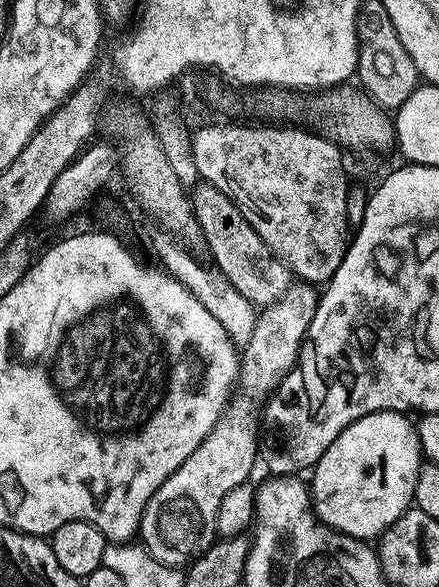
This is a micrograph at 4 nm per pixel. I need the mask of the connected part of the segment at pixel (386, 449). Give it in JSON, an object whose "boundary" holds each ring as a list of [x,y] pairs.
{"boundary":[[[391,409],[366,415],[353,425],[346,426],[338,439],[334,439],[334,443],[330,443],[330,447],[326,447],[326,451],[320,454],[310,473],[310,498],[311,507],[321,525],[337,533],[345,533],[347,537],[376,539],[403,513],[408,512],[416,496],[422,452],[415,424],[406,418],[403,412],[393,412]]]}

